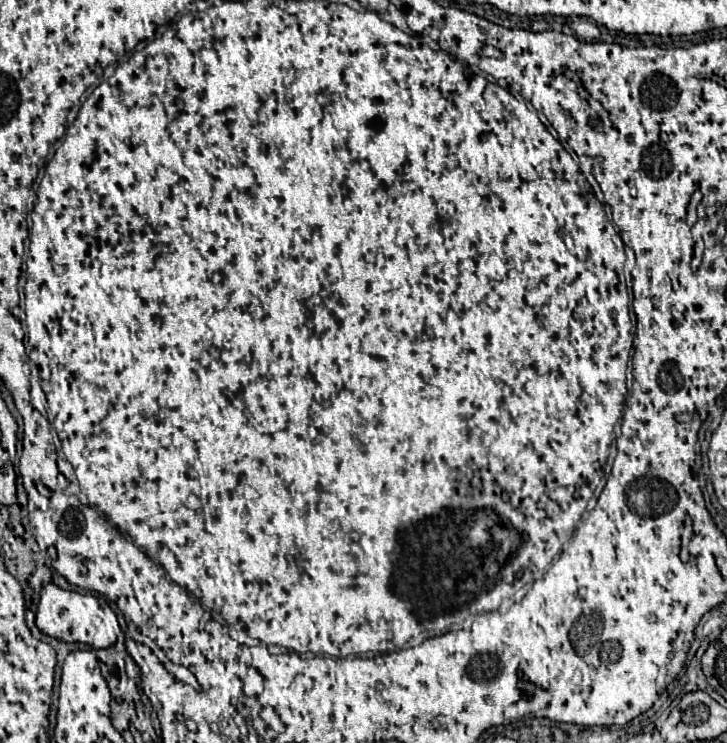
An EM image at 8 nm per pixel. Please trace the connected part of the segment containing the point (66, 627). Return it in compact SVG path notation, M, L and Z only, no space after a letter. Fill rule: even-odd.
M48 583L40 593L40 603L36 609L36 625L42 633L74 643L86 643L94 649L106 649L116 643L120 635L120 625L116 613L98 601L92 593L78 593L78 591L64 591L54 583Z

